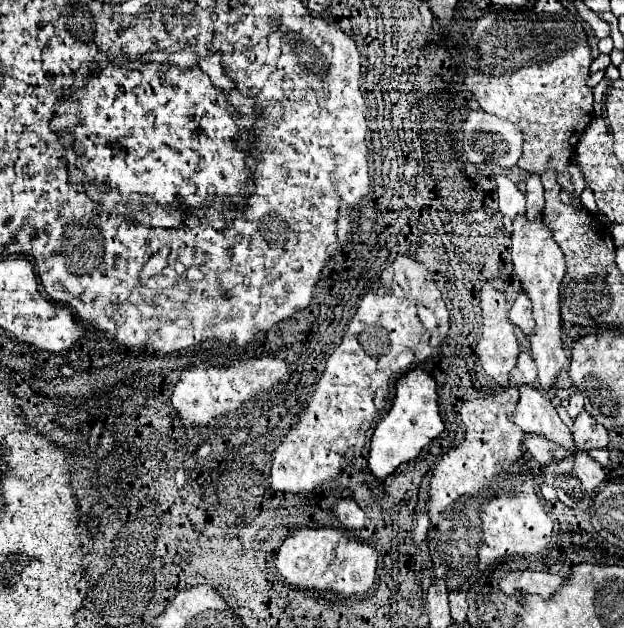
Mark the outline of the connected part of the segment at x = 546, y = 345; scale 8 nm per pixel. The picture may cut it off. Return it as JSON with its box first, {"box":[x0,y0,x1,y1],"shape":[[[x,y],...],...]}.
{"box":[512,216,570,394],"shape":[[[518,216],[514,220],[512,232],[512,264],[514,272],[522,282],[522,288],[528,292],[532,300],[532,314],[534,314],[534,332],[528,338],[530,354],[538,364],[538,384],[540,392],[548,394],[556,382],[556,376],[562,368],[570,364],[570,358],[564,350],[562,340],[562,318],[560,318],[560,282],[566,274],[564,252],[552,238],[552,232],[542,224],[542,220],[530,222],[526,216]]]}

